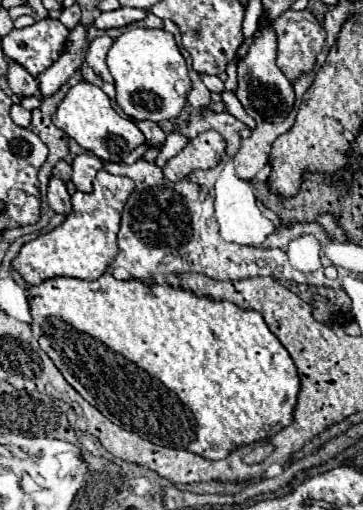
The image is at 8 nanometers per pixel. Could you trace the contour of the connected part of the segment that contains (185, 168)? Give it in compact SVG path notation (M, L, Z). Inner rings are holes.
M206 130L198 134L194 140L190 140L182 152L178 152L174 158L166 162L164 176L176 182L186 178L194 170L214 168L222 160L224 150L226 150L226 140L218 132Z

